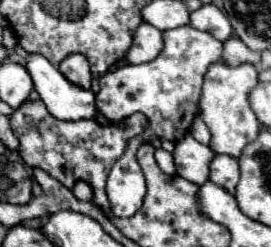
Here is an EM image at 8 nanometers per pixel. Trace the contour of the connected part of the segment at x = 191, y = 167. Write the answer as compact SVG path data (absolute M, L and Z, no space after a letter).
M186 133L186 137L180 139L174 149L178 175L196 185L204 185L206 181L210 181L210 163L214 157L216 153L210 147L198 143L190 133Z

